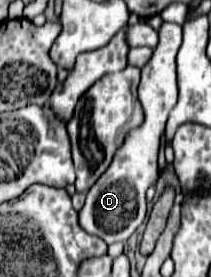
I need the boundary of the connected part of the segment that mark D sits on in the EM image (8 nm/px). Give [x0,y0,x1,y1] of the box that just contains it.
[78,23,182,245]

